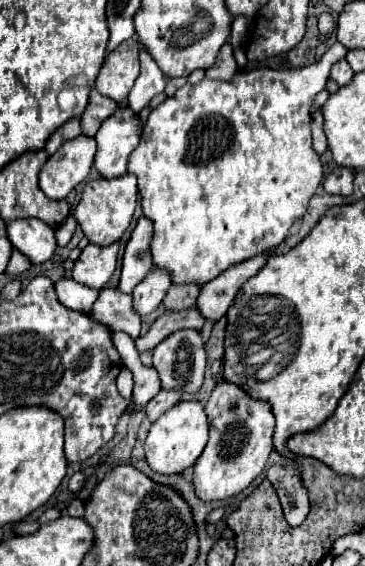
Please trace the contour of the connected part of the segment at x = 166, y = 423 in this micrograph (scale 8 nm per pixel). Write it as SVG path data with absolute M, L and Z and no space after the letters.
M184 400L166 410L150 428L148 438L144 442L146 450L146 462L150 464L152 470L162 472L162 474L176 474L184 472L190 468L202 450L206 448L208 442L208 432L210 432L210 422L204 412L204 404L198 400Z

